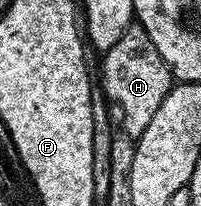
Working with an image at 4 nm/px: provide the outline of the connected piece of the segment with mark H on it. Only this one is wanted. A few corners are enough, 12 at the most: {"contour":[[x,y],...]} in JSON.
{"contour":[[145,27],[102,54],[97,81],[138,139],[173,84]]}

